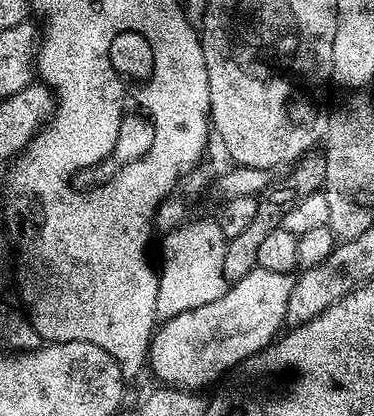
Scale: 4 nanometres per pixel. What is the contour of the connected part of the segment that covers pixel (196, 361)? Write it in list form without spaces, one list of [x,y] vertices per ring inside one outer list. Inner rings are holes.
[[[256,268],[248,271],[244,279],[233,282],[216,303],[184,311],[178,317],[167,317],[155,328],[154,338],[150,344],[149,372],[159,377],[166,387],[189,387],[194,391],[205,390],[205,385],[218,381],[229,369],[237,370],[239,366],[255,357],[261,349],[267,349],[283,332],[286,325],[288,299],[292,296],[295,278],[289,273],[264,271]]]

